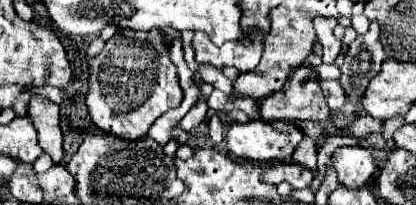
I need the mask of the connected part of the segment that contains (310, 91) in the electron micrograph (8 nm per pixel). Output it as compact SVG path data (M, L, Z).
M295 68L291 78L279 92L267 96L259 110L265 120L313 120L325 122L331 114L321 86L319 76L311 68Z

